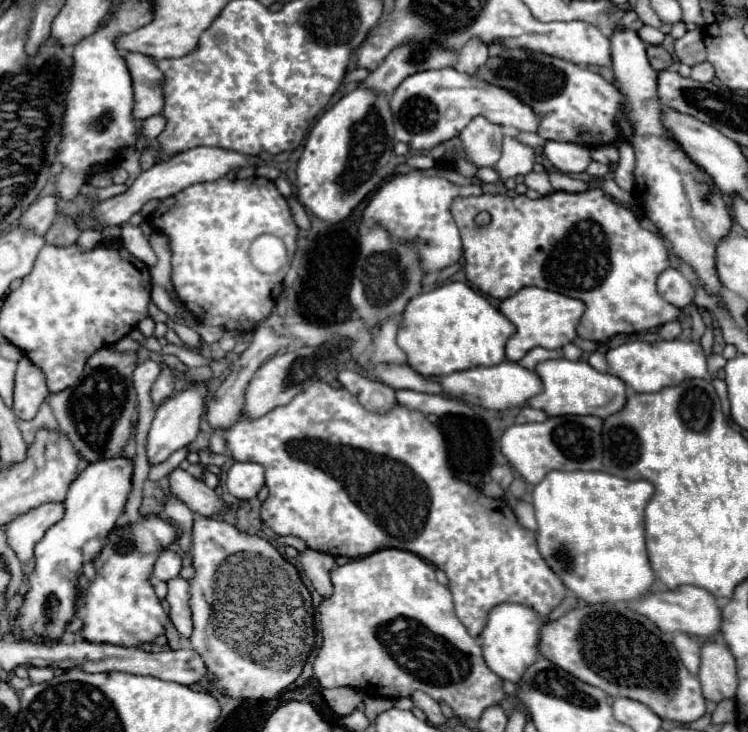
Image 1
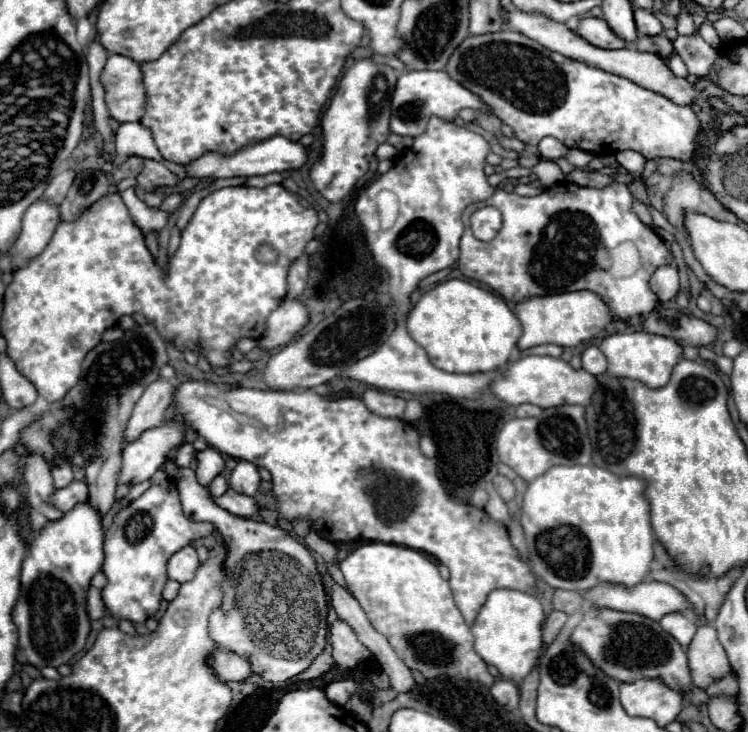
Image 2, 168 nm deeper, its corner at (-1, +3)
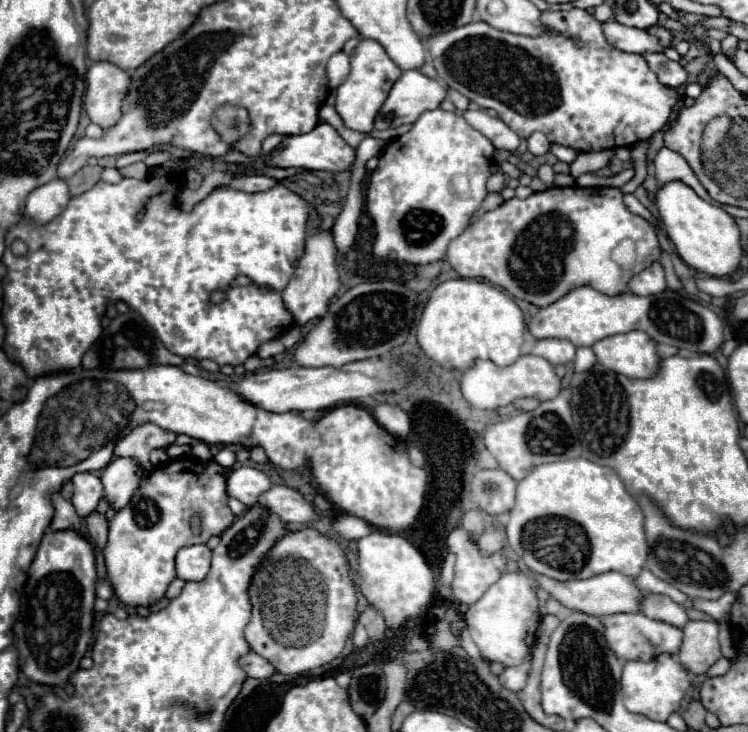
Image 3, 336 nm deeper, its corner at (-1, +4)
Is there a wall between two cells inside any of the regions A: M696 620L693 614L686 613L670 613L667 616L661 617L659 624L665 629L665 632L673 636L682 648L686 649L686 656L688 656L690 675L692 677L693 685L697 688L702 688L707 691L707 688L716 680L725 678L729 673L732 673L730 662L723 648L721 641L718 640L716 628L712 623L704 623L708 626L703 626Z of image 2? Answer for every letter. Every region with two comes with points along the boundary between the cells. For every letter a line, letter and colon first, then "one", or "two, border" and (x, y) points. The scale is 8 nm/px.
A: two, border (699, 624), (692, 637), (686, 649)

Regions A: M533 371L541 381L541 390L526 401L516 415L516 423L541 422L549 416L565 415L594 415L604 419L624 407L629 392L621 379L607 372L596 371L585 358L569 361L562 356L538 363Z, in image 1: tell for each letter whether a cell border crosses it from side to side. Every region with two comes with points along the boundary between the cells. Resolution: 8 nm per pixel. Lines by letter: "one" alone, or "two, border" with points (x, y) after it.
A: two, border (525, 404), (531, 405), (534, 408), (540, 408), (548, 416)

